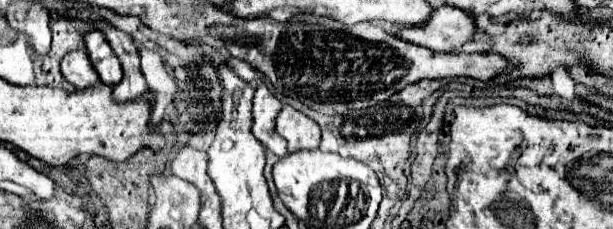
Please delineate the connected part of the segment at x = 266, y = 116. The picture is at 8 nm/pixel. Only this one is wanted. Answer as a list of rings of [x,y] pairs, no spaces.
[[[259,82],[253,96],[253,136],[279,158],[287,152],[287,142],[275,132],[275,118],[281,108],[281,100],[277,100],[269,88]]]

